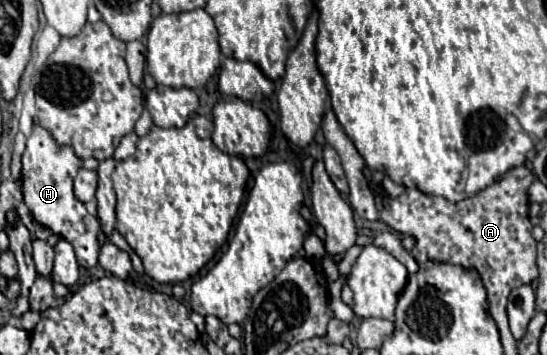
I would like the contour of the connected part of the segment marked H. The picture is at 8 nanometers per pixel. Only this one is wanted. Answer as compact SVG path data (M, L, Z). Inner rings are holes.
M37 125L27 139L27 149L23 153L23 197L27 207L31 209L35 221L49 227L53 233L67 239L77 255L77 261L81 267L91 269L97 265L99 255L99 231L101 225L97 217L89 215L85 205L75 199L73 195L73 177L77 175L83 161L75 157L75 153L69 147L59 147L47 129Z

